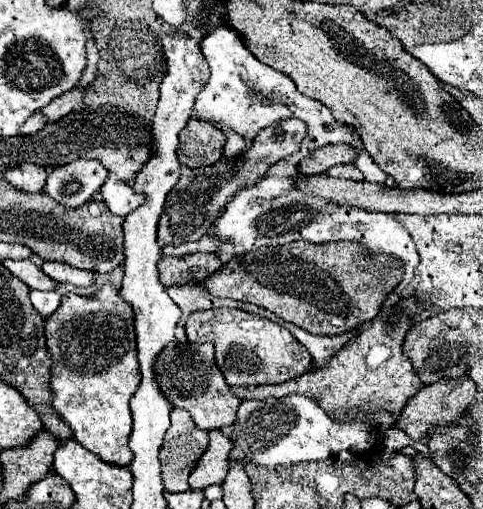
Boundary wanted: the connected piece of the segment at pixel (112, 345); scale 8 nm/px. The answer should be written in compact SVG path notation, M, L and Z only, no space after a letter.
M105 284L95 296L89 298L79 294L65 294L61 298L61 306L45 320L47 348L55 364L51 374L51 388L55 392L53 406L73 428L73 436L79 444L83 444L89 452L99 456L103 462L115 466L129 466L133 458L127 446L131 434L129 400L141 382L133 322L135 322L135 314L131 312L131 306L123 302L119 290L115 290L113 284Z

